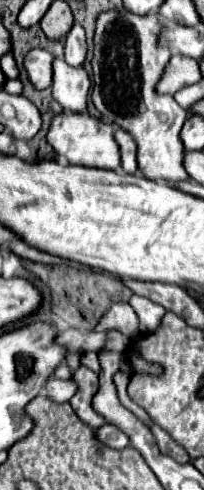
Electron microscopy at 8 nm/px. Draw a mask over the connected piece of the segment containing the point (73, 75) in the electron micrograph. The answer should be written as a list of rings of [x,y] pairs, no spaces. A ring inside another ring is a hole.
[[[53,59],[53,99],[65,111],[85,111],[89,89],[89,75],[81,67],[71,67],[63,59]]]

